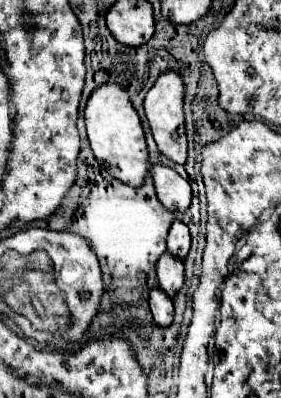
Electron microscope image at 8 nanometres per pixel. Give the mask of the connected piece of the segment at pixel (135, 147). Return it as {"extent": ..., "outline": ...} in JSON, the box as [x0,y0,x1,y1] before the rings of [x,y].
{"extent":[84,83,150,187],"outline":[[[114,83],[96,87],[96,91],[88,99],[84,113],[86,113],[84,117],[86,117],[88,143],[96,161],[118,181],[130,187],[142,187],[150,169],[150,161],[138,113],[134,111],[126,91]]]}

